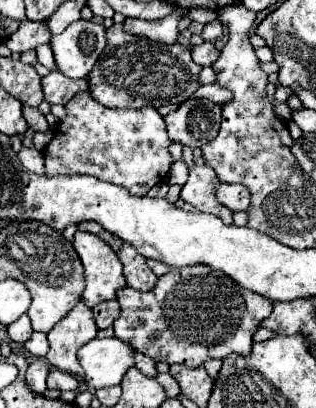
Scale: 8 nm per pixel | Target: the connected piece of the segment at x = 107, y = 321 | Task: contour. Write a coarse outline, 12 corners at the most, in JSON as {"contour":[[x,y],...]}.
{"contour":[[103,301],[93,309],[99,329],[119,317],[117,301]]}

